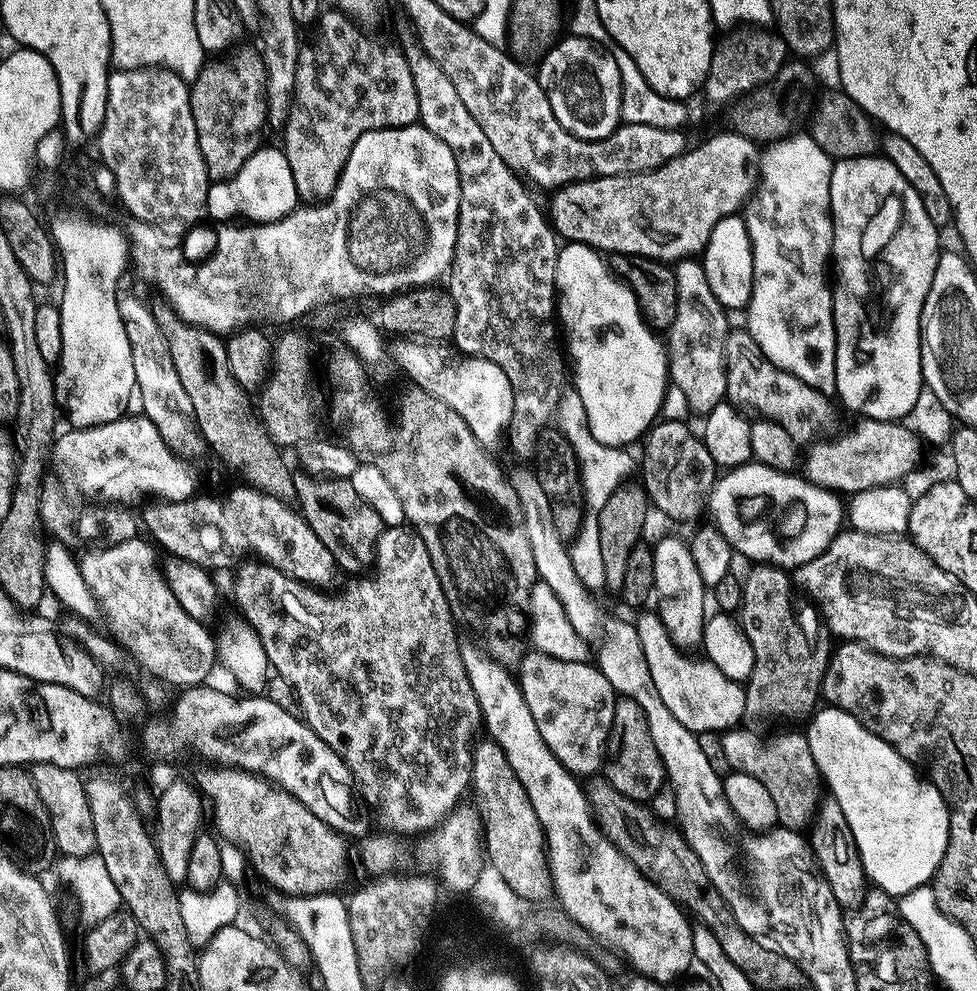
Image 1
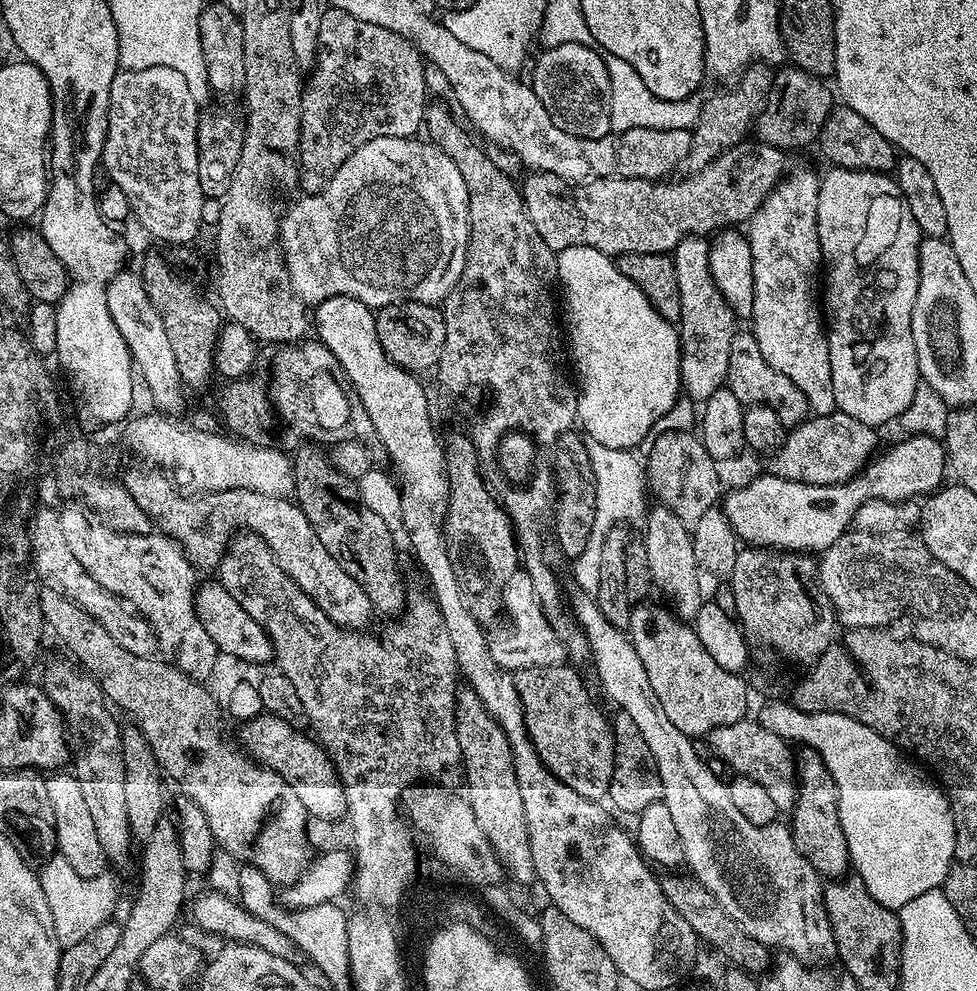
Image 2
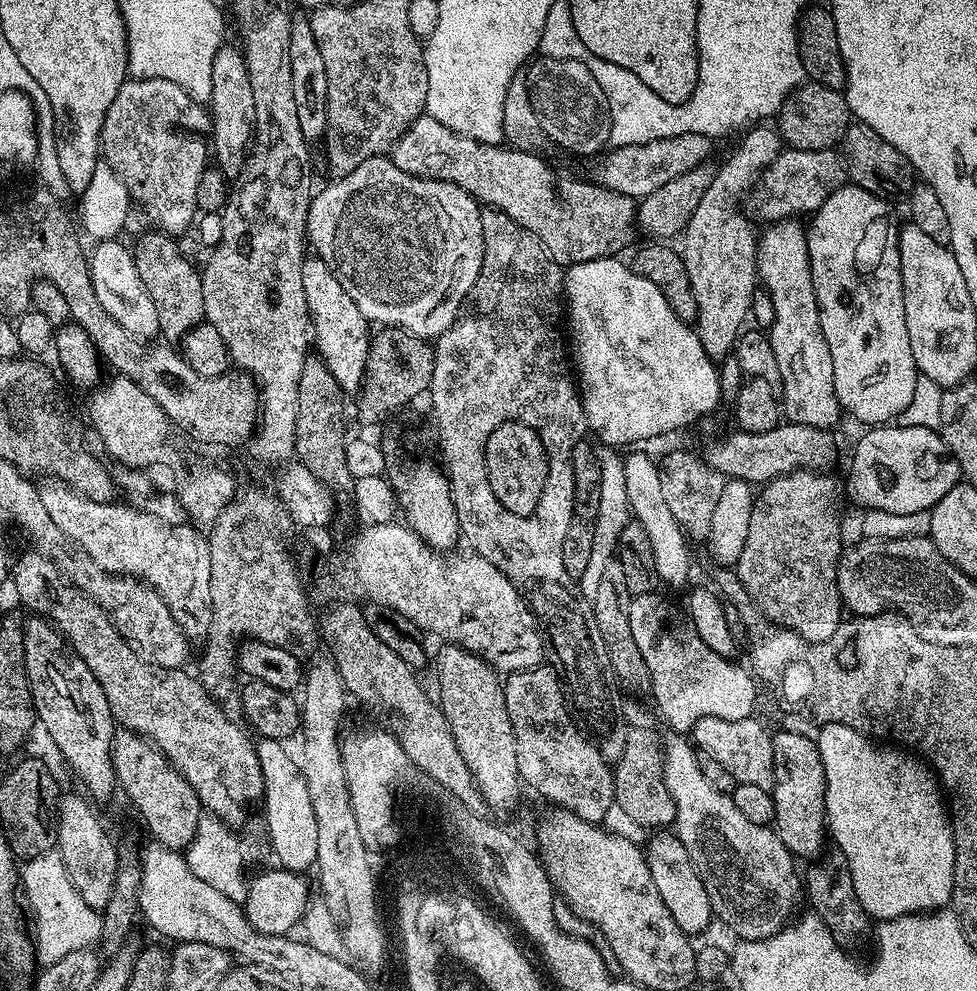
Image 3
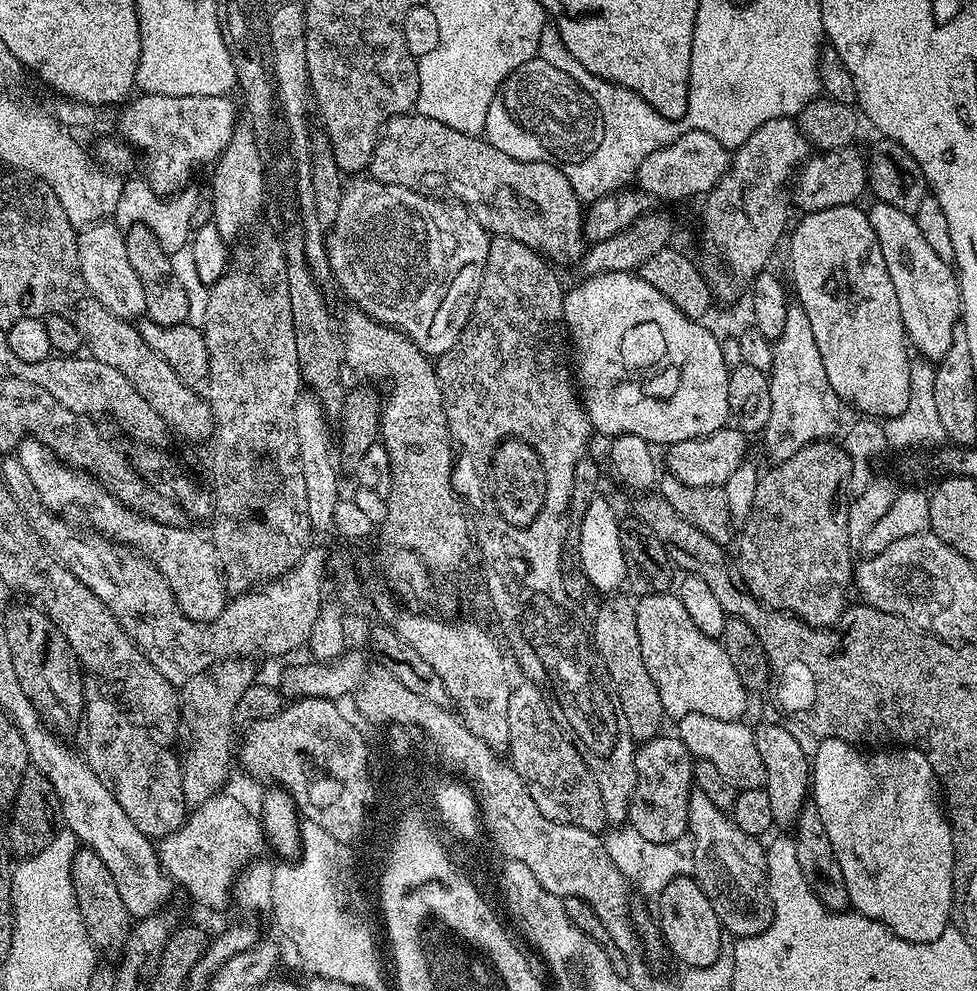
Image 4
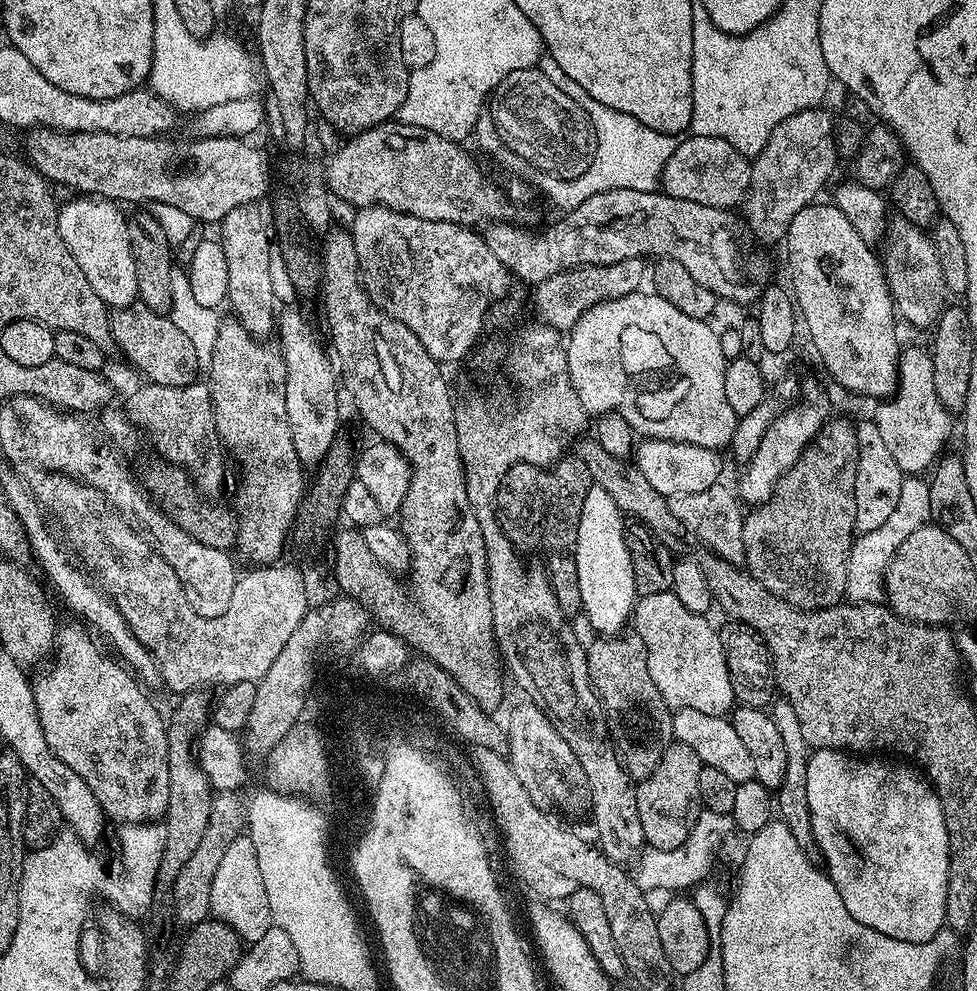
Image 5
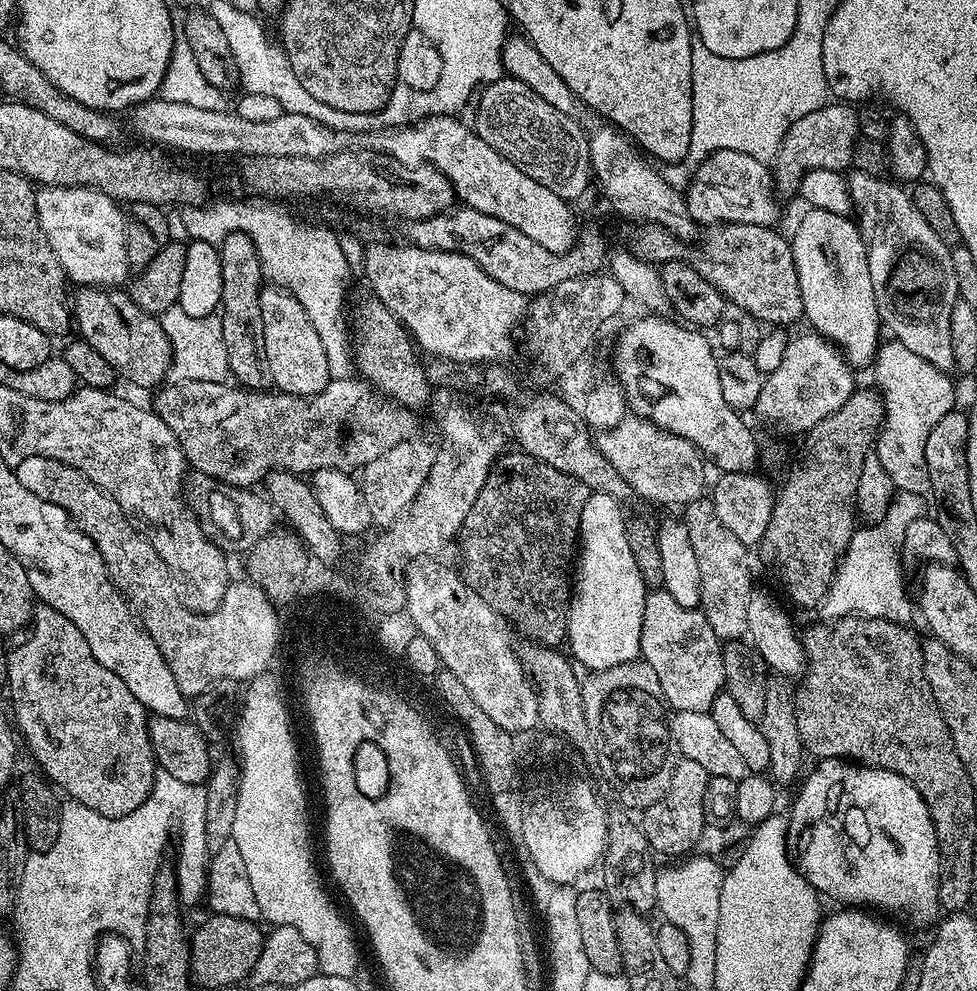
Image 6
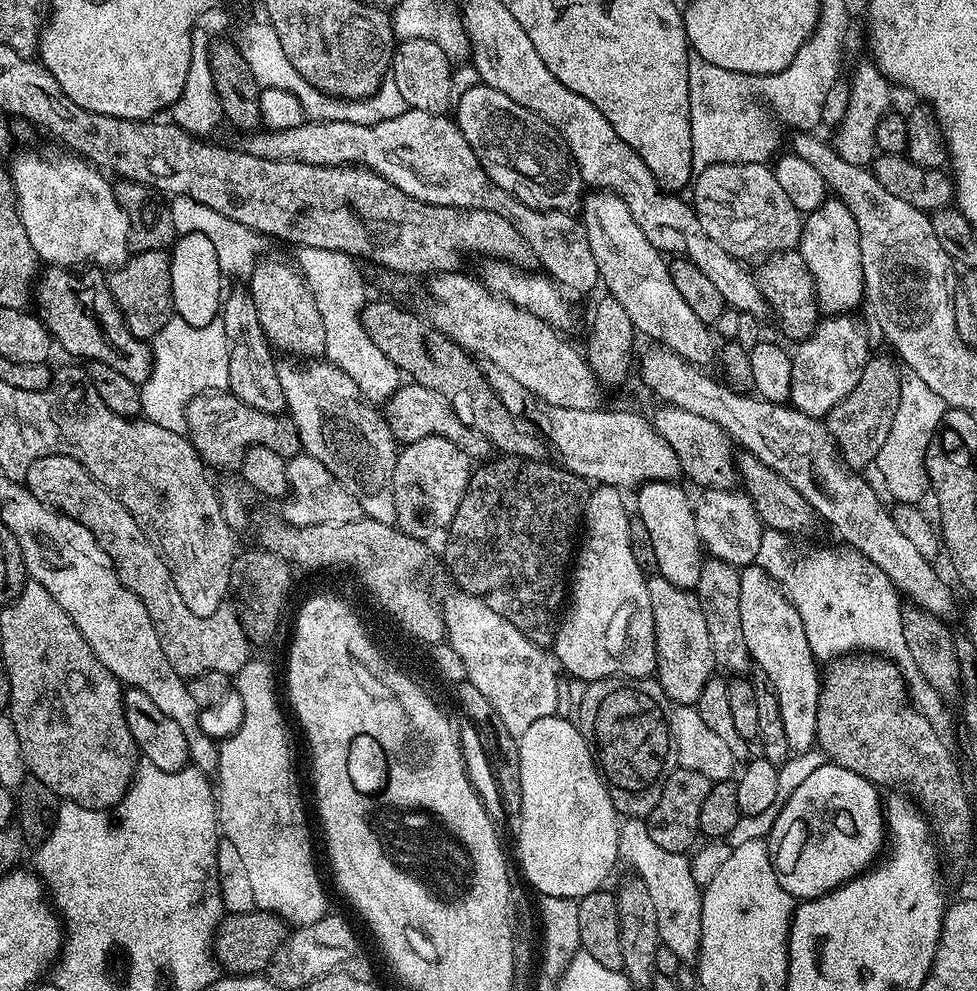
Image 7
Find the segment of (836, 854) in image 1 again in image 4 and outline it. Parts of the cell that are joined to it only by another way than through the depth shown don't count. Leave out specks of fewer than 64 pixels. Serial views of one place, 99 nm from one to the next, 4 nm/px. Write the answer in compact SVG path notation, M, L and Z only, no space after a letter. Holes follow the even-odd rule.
M760 724L754 728L754 742L758 745L758 754L762 757L762 766L766 766L764 793L770 798L770 810L773 821L788 830L795 825L799 812L810 796L810 756L804 753L800 740L788 728L780 724Z

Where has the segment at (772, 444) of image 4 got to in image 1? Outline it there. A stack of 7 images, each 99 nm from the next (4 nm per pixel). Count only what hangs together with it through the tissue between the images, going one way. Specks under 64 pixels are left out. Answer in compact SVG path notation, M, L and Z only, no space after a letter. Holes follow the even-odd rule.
M789 134L781 140L771 141L765 147L768 149L765 152L763 149L759 153L756 186L752 195L748 197L746 207L742 212L753 252L753 292L750 294L750 300L746 307L746 314L748 314L746 330L754 338L754 342L758 342L758 346L762 350L764 357L770 362L774 362L774 366L778 366L782 370L794 374L794 378L806 382L806 386L818 390L822 395L831 397L836 390L836 331L834 330L834 314L832 313L830 264L828 268L828 260L830 261L830 257L832 256L833 208L830 206L830 178L832 177L832 165L834 161L831 156L826 154L826 150L822 150L822 146L818 146L818 142L814 142L811 134L804 134L804 136L796 135Z

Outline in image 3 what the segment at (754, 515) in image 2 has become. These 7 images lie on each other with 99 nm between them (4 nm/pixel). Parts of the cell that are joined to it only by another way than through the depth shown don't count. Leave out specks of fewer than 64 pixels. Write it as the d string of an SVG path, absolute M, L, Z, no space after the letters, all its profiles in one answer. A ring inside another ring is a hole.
M899 422L887 426L872 426L860 440L852 456L852 469L846 480L846 496L860 507L860 510L886 510L890 514L918 514L927 512L936 505L954 486L961 483L958 458L950 454L946 442L935 428L906 426Z

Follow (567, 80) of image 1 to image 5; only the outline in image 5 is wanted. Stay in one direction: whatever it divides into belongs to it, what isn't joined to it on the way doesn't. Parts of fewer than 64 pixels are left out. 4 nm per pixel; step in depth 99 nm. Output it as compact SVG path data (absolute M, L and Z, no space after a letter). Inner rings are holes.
M539 67L514 70L492 92L490 113L504 144L540 172L573 179L590 166L594 158L597 129L592 129L584 108L563 92Z

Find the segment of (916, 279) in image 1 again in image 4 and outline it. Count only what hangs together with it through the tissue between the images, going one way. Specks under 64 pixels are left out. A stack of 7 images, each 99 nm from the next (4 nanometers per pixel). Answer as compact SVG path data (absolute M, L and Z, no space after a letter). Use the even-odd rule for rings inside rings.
M847 204L807 213L803 219L797 228L795 225L791 229L787 241L792 284L796 287L795 299L806 310L806 318L810 318L814 339L822 354L822 366L826 366L826 378L830 378L834 394L838 394L841 405L848 407L849 404L865 417L887 418L902 414L912 397L911 359L898 308L898 294L894 294L894 282L890 279L885 259L881 257L874 226L868 223L867 211L856 204Z

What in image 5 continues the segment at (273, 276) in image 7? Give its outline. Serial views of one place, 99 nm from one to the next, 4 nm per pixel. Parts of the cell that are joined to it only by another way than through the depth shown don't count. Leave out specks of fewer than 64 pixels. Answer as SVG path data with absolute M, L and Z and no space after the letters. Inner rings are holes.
M294 310L282 312L276 318L276 335L280 340L278 350L286 366L284 385L288 424L300 463L315 467L325 458L337 439L335 436L340 418L338 378L329 353L326 350L324 352L305 318Z

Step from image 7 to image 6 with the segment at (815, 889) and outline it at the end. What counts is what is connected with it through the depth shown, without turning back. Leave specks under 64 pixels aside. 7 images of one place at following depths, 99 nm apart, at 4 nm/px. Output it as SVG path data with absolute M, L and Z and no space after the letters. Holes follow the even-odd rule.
M820 760L817 765L805 778L790 811L790 840L800 873L821 897L829 896L840 903L837 905L863 906L880 914L904 912L905 918L916 924L931 925L942 912L938 898L940 851L922 794L909 780L885 768L869 768L846 760Z

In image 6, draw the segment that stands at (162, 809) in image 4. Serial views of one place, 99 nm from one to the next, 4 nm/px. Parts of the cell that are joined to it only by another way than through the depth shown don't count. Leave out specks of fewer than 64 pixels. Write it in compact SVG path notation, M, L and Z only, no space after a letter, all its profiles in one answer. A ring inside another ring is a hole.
M40 604L32 613L32 622L24 638L25 640L13 652L7 653L8 682L6 691L12 695L10 712L14 717L15 727L22 737L23 747L25 744L29 754L36 759L37 765L35 764L35 767L65 797L77 800L82 806L86 806L106 818L118 818L130 814L130 810L138 810L138 806L142 806L142 802L150 794L152 783L158 771L156 755L152 749L150 734L148 733L148 721L150 719L148 709L142 706L142 702L138 702L138 698L134 698L134 694L130 694L126 682L122 682L122 678L118 678L118 674L114 674L114 670L106 670L106 666L102 666L102 662L98 662L98 658L94 658L90 646L86 646L86 638L82 638L82 630L78 630L78 626L74 626L74 622L70 622L70 618L66 618L66 614L58 614L58 610L54 610L48 604Z

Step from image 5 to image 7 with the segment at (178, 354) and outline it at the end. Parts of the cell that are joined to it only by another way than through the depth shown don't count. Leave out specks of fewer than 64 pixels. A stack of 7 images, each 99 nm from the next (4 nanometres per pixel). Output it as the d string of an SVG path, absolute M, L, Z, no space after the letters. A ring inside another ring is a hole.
M48 266L39 273L38 283L34 288L34 300L35 303L40 303L40 309L38 309L38 315L41 320L44 321L48 326L49 333L55 341L57 345L60 344L65 348L66 351L69 352L72 356L84 356L83 359L85 361L97 360L98 362L106 362L106 366L114 366L114 370L120 371L122 374L126 374L126 378L130 378L130 382L134 382L137 386L144 384L146 382L146 378L150 374L150 370L152 369L152 349L150 347L149 341L140 340L138 337L135 337L134 334L128 329L128 324L124 319L123 313L120 311L119 306L115 302L115 298L113 298L111 294L111 290L109 288L109 281L106 279L105 273L100 270L84 270L81 276L75 276L75 271L69 270L64 266Z

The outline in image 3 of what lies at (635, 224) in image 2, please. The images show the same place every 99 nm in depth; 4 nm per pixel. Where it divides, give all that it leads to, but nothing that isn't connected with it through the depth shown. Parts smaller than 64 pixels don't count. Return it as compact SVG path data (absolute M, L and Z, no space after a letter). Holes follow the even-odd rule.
M427 114L419 116L411 126L409 126L403 134L396 140L390 149L390 159L394 166L398 166L398 170L402 170L411 176L431 176L433 180L445 180L446 182L454 182L458 186L462 186L462 190L466 190L481 205L489 208L495 208L497 212L504 212L510 218L514 218L514 222L518 222L518 226L522 226L530 234L534 234L542 242L542 246L551 254L553 260L561 266L571 266L578 262L586 262L587 260L596 260L599 256L612 256L615 253L616 244L620 244L627 238L631 232L634 232L636 222L636 206L637 201L630 196L621 196L618 192L611 192L609 188L601 186L599 183L591 182L587 184L584 180L575 180L572 176L563 176L560 172L555 172L546 161L540 156L535 156L532 150L521 150L519 147L501 146L498 144L483 144L474 138L466 138L460 136L454 130L450 130L450 126L442 126L442 122L438 122L433 116ZM785 147L773 158L771 168L767 169L759 185L760 212L768 222L785 220L800 214L796 212L814 213L845 182L846 169L839 151L830 148L802 150Z

